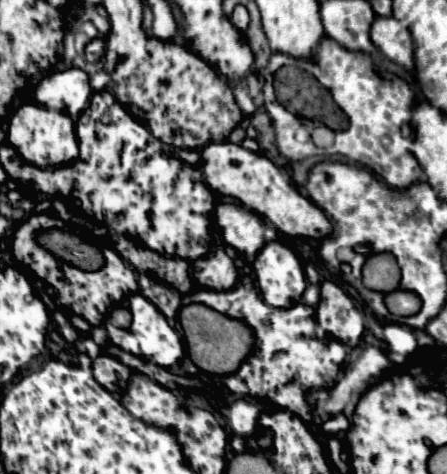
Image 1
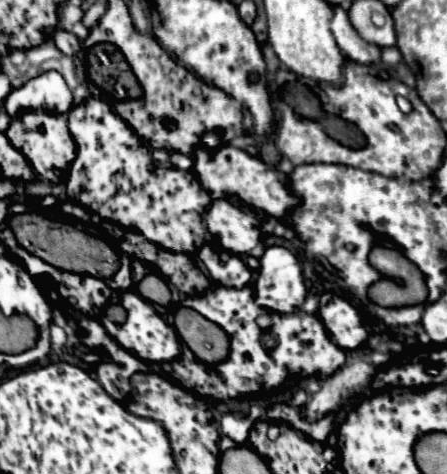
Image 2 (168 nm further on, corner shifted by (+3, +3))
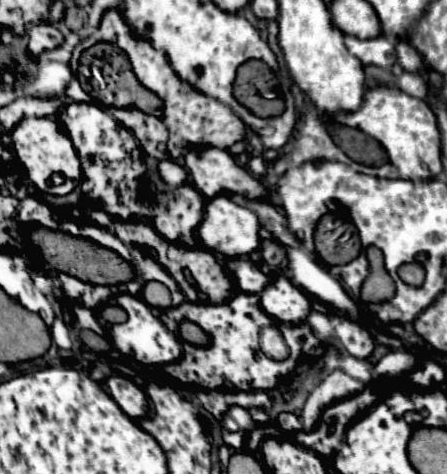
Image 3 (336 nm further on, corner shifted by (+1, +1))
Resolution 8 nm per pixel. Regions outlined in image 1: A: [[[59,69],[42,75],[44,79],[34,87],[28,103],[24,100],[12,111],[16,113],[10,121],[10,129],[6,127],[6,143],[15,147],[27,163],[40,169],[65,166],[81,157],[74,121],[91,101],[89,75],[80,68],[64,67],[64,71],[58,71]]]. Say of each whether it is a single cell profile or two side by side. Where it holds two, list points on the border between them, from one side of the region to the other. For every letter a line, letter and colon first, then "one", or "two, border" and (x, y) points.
A: two, border (29, 99), (41, 106), (64, 111), (74, 119)

